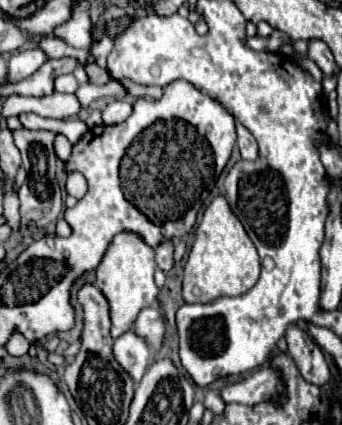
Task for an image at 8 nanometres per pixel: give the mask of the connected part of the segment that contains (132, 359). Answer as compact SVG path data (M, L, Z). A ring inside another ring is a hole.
M127 331L113 341L113 355L137 385L151 363L153 351L147 347L147 343L143 343L143 339L139 339L139 335Z

